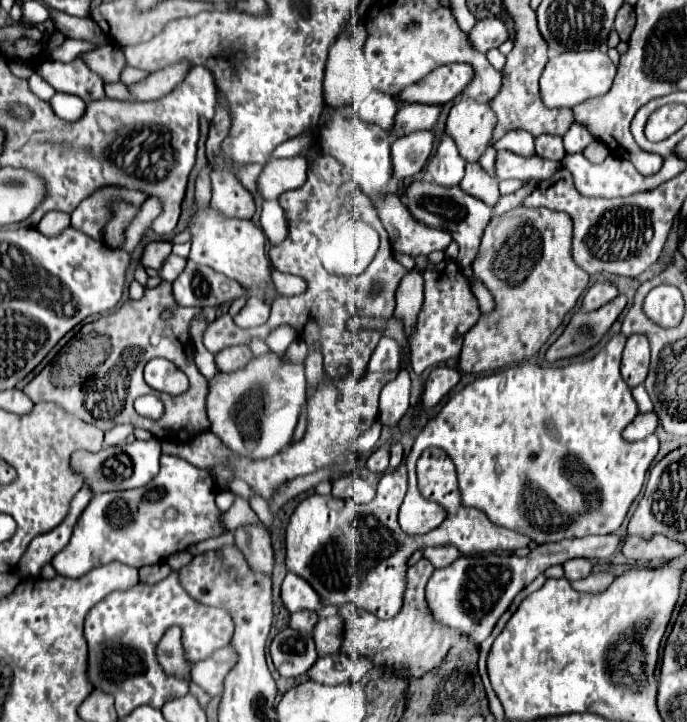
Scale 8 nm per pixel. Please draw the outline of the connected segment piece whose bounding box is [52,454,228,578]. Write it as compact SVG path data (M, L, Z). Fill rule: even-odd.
M162 454L160 472L146 486L106 492L90 500L74 526L68 546L52 558L52 566L60 576L68 578L80 578L88 570L114 560L142 568L160 564L170 554L182 552L196 542L222 536L228 530L222 526L222 512L214 504L214 488L208 470L196 468L178 456ZM168 510L174 510L172 518L168 518Z

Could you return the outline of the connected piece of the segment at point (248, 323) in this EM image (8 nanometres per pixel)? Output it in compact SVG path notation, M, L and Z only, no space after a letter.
M248 296L246 306L234 316L234 322L240 328L256 328L262 326L268 320L268 316L270 316L270 306L258 300L256 296Z

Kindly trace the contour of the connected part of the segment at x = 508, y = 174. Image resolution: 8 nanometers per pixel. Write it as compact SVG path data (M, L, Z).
M500 150L496 158L496 178L516 178L516 180L548 180L556 170L560 168L558 162L544 160L540 156L524 158L518 154L512 154L508 150Z

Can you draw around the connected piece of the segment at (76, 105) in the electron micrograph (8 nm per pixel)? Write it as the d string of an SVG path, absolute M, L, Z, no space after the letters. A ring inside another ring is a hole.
M56 92L54 98L50 100L50 104L52 104L54 112L62 120L70 120L70 122L78 120L84 114L84 110L86 110L86 104L80 98L72 96L72 94L60 94L60 92Z

